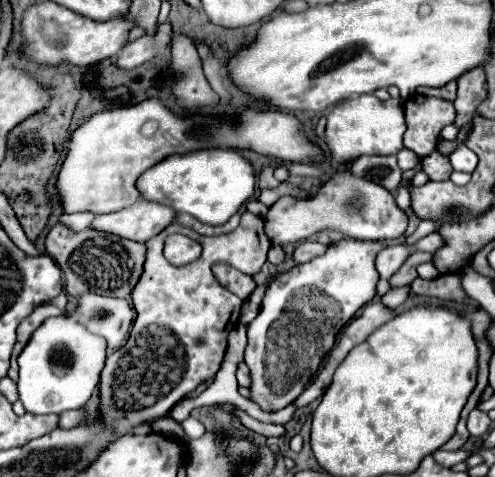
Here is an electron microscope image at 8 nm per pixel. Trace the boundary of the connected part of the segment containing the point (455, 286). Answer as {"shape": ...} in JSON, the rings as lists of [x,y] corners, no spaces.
{"shape":[[[444,274],[434,280],[416,278],[410,288],[414,294],[420,294],[420,296],[432,296],[438,300],[454,300],[454,302],[472,302],[466,298],[458,280],[460,280],[458,274]]]}

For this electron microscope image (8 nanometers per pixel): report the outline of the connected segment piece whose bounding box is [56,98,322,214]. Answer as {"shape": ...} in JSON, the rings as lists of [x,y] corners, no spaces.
{"shape":[[[144,100],[130,108],[116,108],[106,110],[90,116],[84,124],[80,124],[68,142],[68,154],[58,170],[56,176],[56,194],[60,200],[60,206],[64,214],[74,212],[92,212],[92,214],[108,214],[122,208],[132,206],[140,194],[134,188],[136,178],[158,164],[162,158],[170,154],[184,154],[198,148],[250,148],[258,154],[272,156],[278,160],[296,160],[296,162],[308,162],[308,160],[322,160],[322,152],[312,146],[300,132],[300,124],[294,116],[282,114],[282,112],[254,112],[246,110],[240,116],[238,124],[232,124],[230,120],[216,120],[216,118],[204,118],[204,116],[192,116],[192,118],[178,118],[170,110],[166,110],[158,100]]]}

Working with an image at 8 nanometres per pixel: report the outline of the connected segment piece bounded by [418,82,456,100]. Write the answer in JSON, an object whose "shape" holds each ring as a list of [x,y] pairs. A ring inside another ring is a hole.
{"shape":[[[450,82],[446,86],[442,86],[442,88],[418,88],[418,92],[420,94],[428,94],[428,96],[436,96],[436,98],[448,98],[448,100],[452,100],[454,92],[456,92],[456,84]]]}

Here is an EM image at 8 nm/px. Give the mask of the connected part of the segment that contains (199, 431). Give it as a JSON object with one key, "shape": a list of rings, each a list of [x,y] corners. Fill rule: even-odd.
{"shape":[[[186,418],[186,420],[180,424],[189,439],[199,438],[206,432],[204,424],[198,422],[198,420],[194,420],[194,418]]]}

